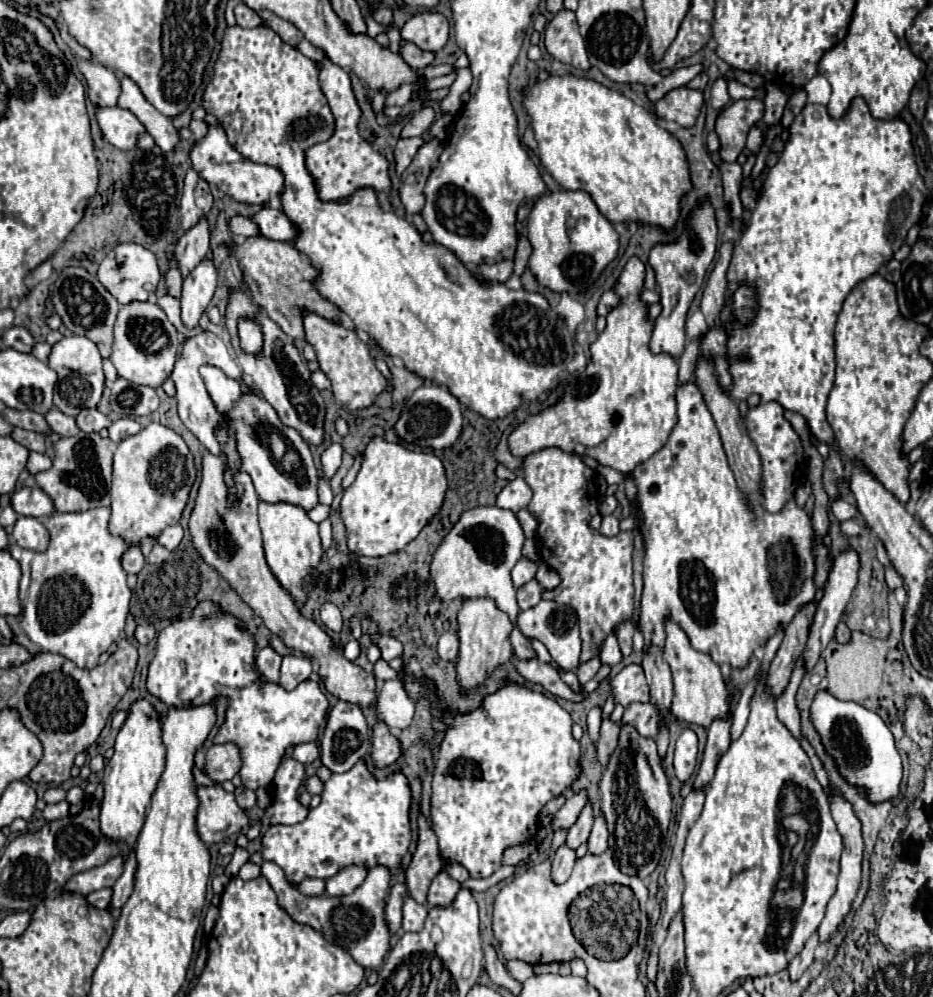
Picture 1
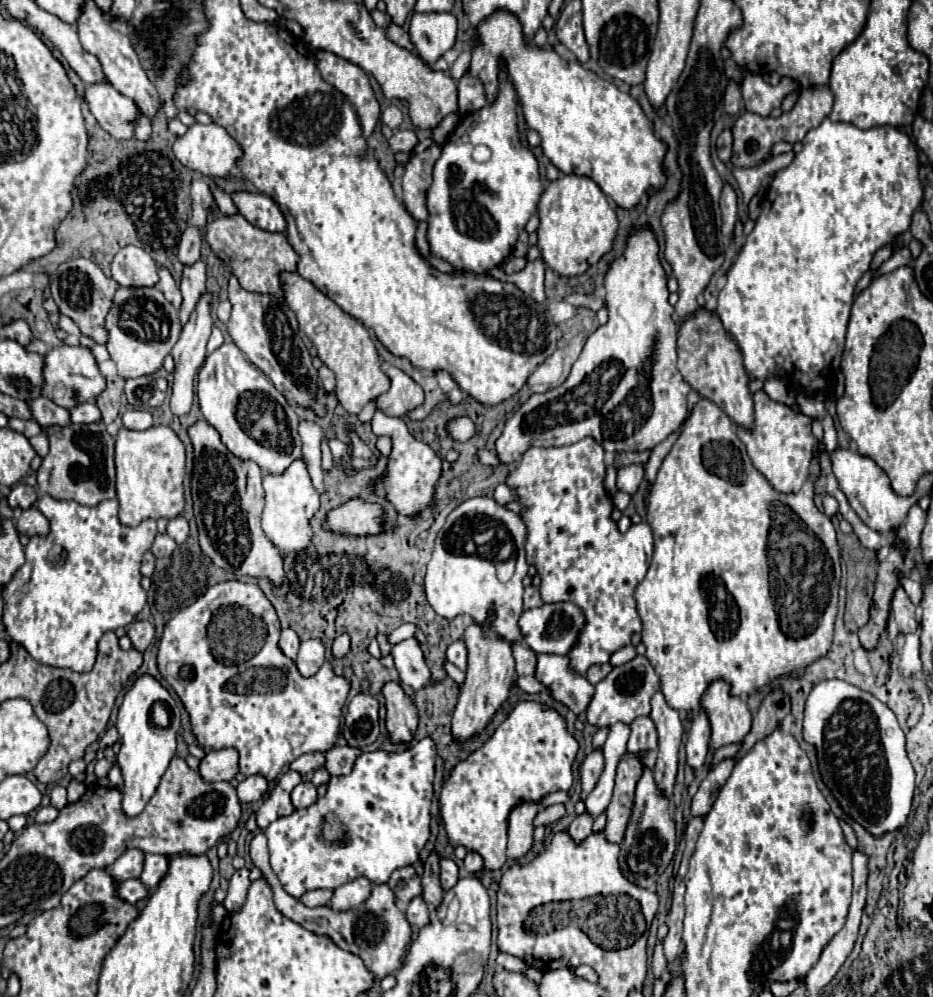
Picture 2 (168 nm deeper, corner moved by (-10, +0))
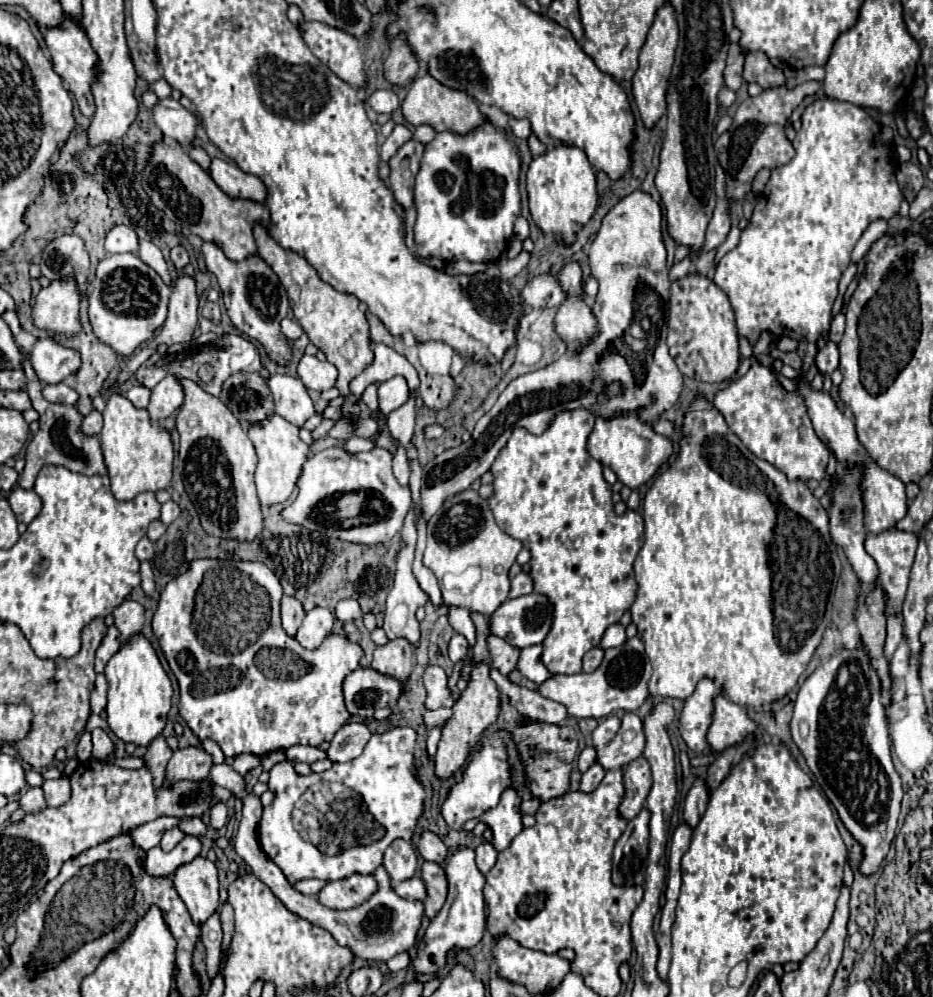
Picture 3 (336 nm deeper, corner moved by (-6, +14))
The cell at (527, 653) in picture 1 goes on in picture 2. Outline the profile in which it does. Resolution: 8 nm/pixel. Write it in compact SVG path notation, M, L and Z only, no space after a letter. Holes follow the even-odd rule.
M473 497L457 505L447 515L443 529L437 533L433 557L427 565L425 595L435 613L445 619L455 619L457 615L469 615L477 623L489 621L489 629L503 641L507 643L519 641L521 635L517 619L523 613L521 581L529 569L523 555L525 537L527 531L523 531L519 515L507 511L491 497ZM495 557L515 557L513 575L507 581L499 579L497 575L499 559ZM491 611L495 611L493 619L489 619Z

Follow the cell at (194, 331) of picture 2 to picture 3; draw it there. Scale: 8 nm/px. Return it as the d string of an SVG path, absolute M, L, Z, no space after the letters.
M169 375L159 381L159 385L151 391L151 403L147 407L151 421L157 423L165 417L169 417L175 409L183 405L183 385L181 379L175 375Z

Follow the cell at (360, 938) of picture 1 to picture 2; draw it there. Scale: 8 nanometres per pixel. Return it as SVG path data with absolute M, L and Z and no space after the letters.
M255 833L253 835L253 839L249 843L249 857L251 857L251 863L257 869L261 869L265 881L271 885L275 907L285 917L289 917L291 921L299 923L301 927L305 927L307 931L311 931L315 935L331 937L335 941L335 945L343 947L345 951L349 951L353 955L359 955L377 981L381 981L383 977L395 973L403 965L403 957L405 957L407 947L409 947L411 937L413 937L413 927L405 919L403 911L397 909L395 895L389 889L389 885L375 885L369 901L363 907L355 909L353 915L351 915L351 909L349 911L335 911L335 909L331 909L327 905L309 909L299 899L285 893L279 879L275 879L275 873L271 871L271 865L269 865L269 859L267 859L267 837L265 837L265 833Z

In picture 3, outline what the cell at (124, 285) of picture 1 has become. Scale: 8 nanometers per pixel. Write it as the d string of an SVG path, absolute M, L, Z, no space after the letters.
M117 225L107 233L105 239L107 253L139 253L139 239L133 229L125 225Z

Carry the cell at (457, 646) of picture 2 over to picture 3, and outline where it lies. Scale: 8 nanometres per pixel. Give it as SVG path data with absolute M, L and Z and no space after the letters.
M455 633L453 637L451 637L451 641L449 641L449 657L451 657L451 661L453 663L457 663L459 659L463 659L465 657L465 653L467 653L467 639L463 637L463 635L459 635L459 633Z

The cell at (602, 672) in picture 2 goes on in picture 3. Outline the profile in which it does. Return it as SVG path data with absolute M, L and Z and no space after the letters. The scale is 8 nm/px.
M593 647L593 649L587 651L585 657L583 657L583 671L585 671L585 673L595 671L595 669L601 665L601 661L603 661L603 649L601 649L601 647Z

